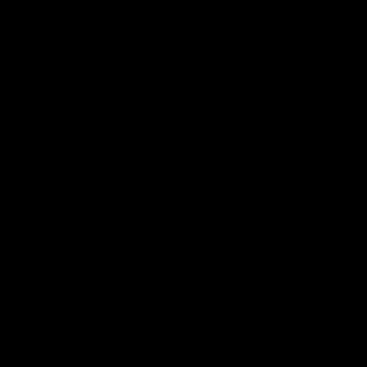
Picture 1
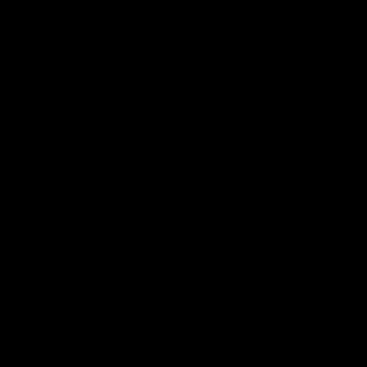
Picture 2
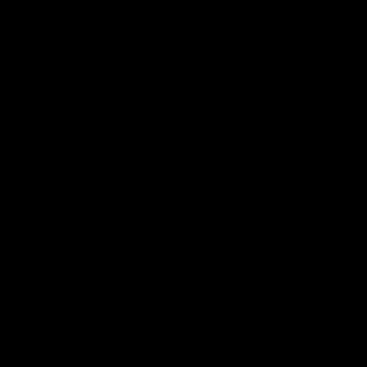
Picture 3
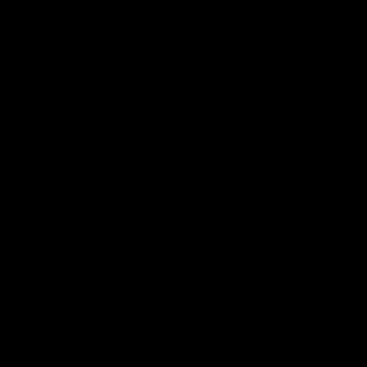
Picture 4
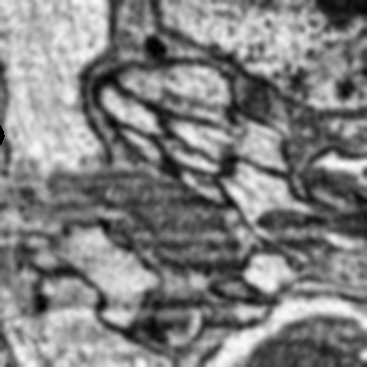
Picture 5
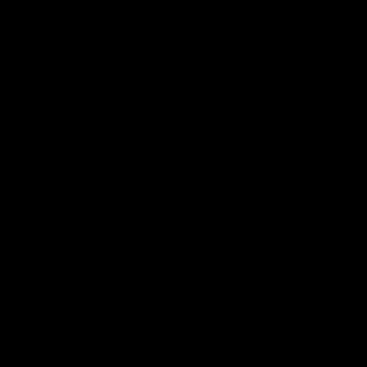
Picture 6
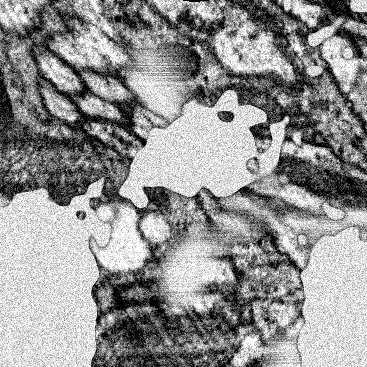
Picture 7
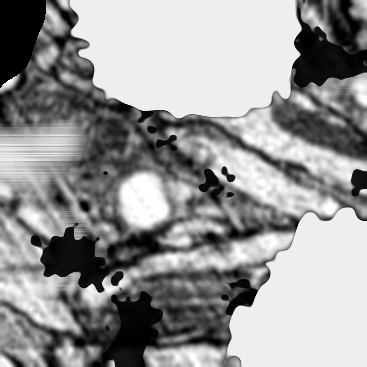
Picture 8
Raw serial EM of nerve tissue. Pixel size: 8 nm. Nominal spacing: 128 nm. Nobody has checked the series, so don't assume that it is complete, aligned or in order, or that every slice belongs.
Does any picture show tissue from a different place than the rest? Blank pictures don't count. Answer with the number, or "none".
none

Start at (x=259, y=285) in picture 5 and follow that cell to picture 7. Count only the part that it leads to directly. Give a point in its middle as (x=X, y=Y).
(x=218, y=273)

